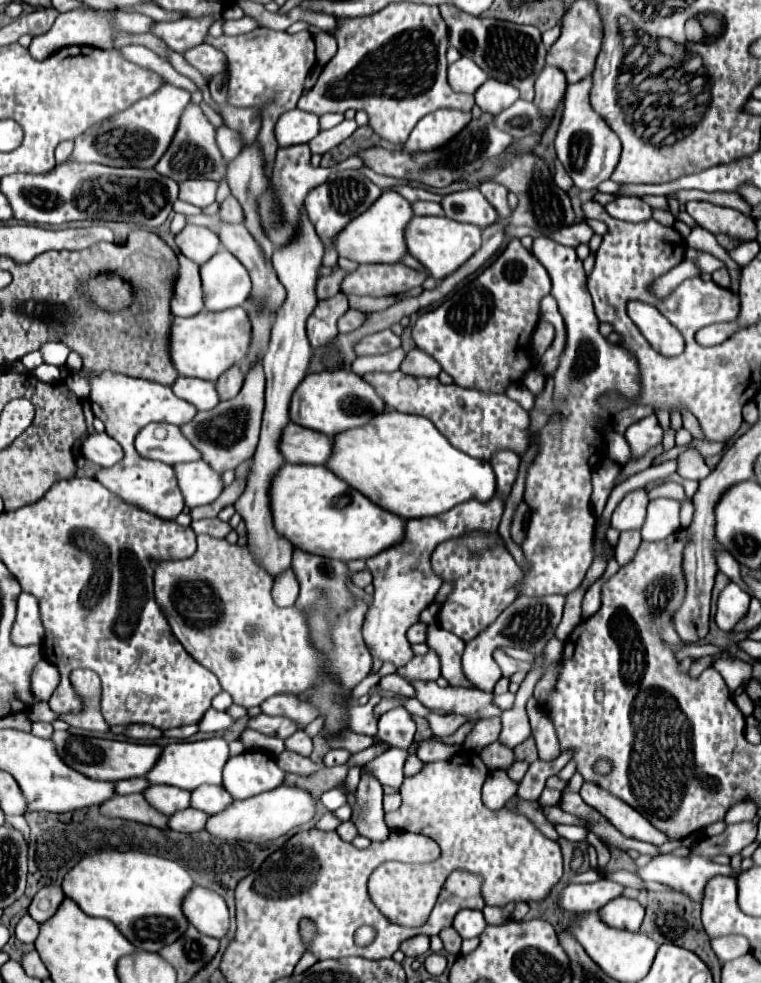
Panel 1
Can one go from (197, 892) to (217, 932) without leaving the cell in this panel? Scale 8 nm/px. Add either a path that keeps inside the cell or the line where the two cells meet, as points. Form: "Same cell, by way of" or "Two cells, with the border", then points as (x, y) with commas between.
Same cell, by way of (210, 912)

